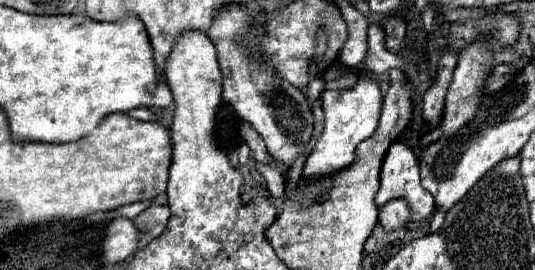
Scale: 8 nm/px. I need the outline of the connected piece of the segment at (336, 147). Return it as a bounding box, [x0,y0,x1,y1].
[303,76,383,178]

